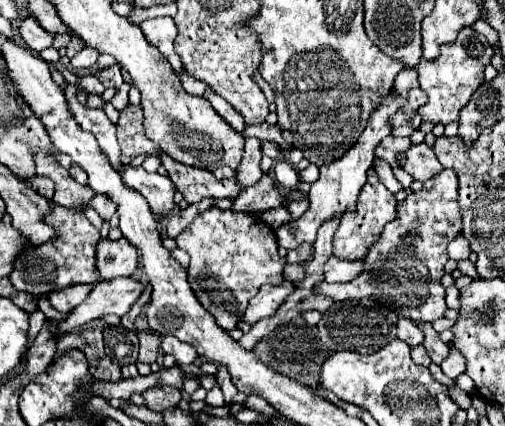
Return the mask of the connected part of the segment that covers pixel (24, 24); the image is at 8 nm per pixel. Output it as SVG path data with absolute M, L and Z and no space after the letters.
M31 16L25 18L25 20L21 20L17 32L19 32L21 40L23 40L33 52L41 52L41 50L49 48L51 42L53 42L53 34L47 32L47 30L43 30L43 28L37 24L37 20L31 18Z

